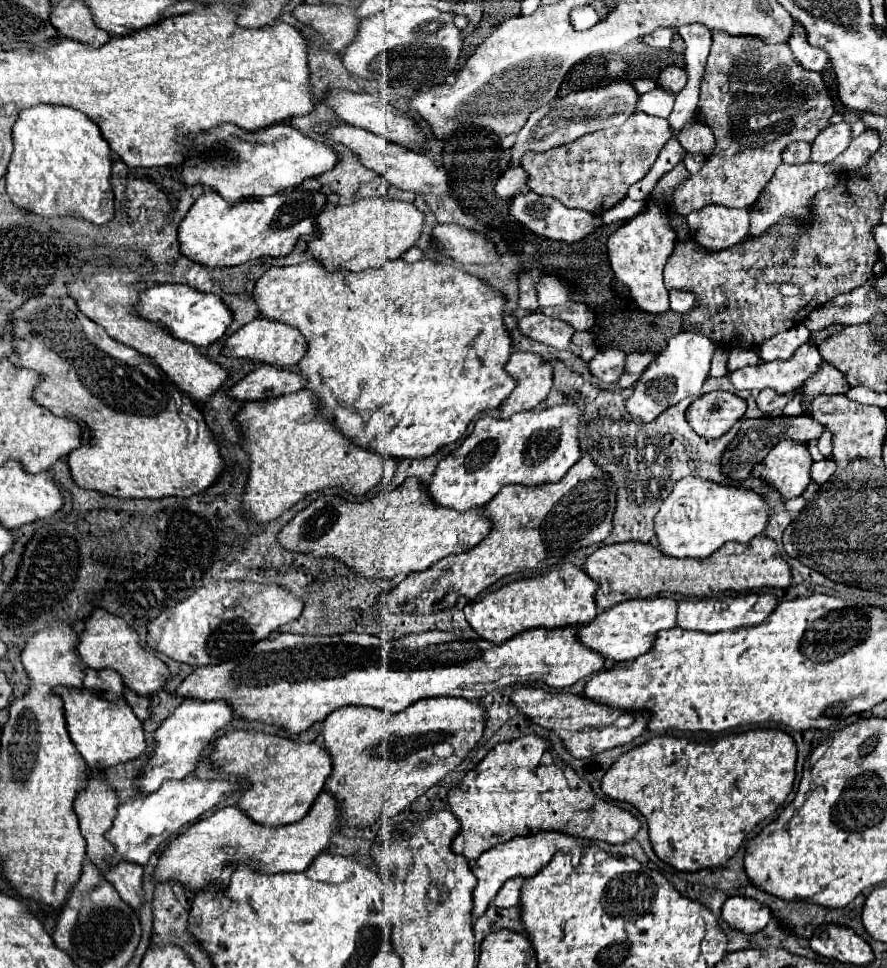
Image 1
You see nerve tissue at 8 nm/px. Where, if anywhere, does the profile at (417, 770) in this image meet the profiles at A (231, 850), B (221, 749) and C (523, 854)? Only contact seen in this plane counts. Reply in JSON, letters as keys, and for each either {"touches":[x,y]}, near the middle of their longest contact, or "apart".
{"A":{"touches":[337,805]},"B":{"touches":[329,758]},"C":"apart"}

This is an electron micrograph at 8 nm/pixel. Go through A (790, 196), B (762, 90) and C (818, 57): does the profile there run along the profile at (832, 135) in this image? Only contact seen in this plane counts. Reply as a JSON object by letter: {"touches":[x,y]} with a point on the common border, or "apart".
{"A":{"touches":[820,162]},"B":{"touches":[819,133]},"C":"apart"}

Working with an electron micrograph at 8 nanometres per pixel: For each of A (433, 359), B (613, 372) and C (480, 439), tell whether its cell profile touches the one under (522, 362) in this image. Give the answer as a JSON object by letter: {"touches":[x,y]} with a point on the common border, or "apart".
{"A":{"touches":[510,377]},"B":"apart","C":{"touches":[517,412]}}

